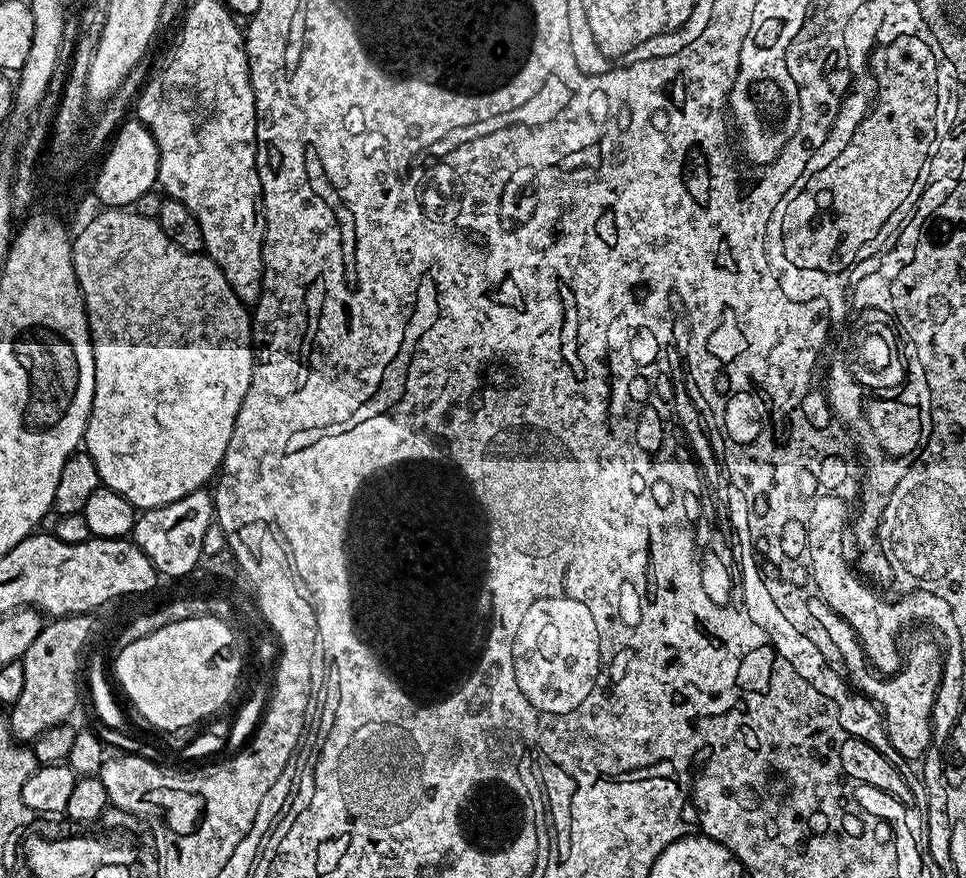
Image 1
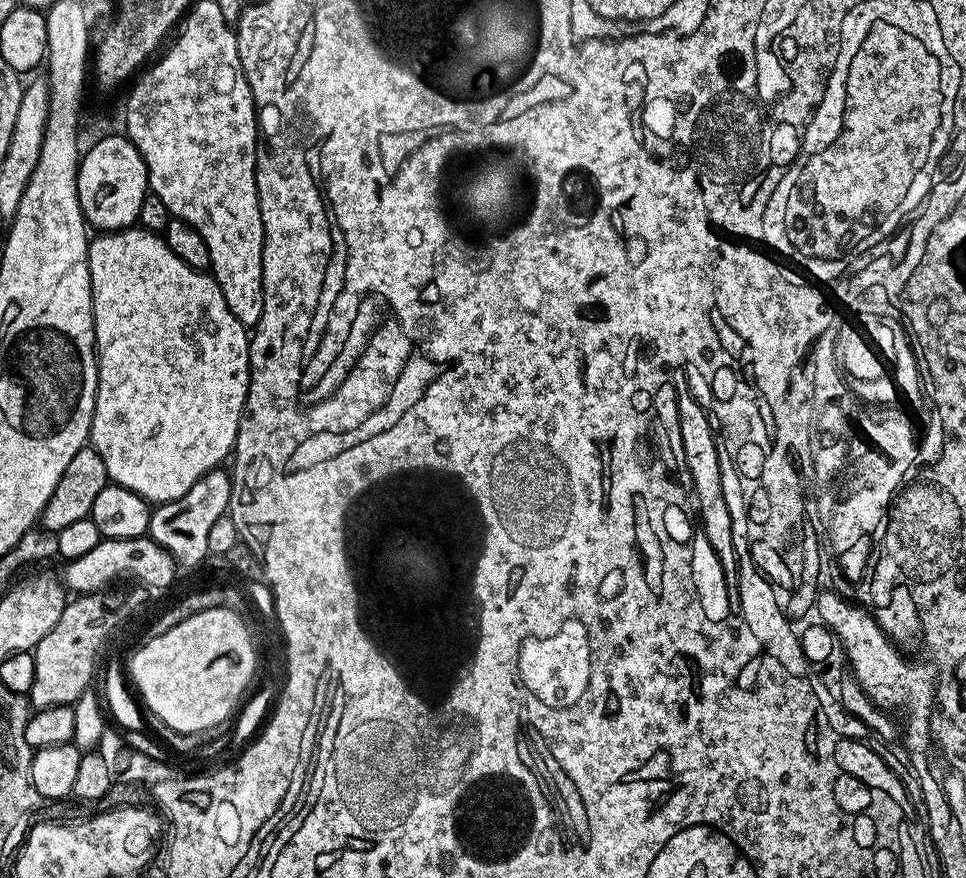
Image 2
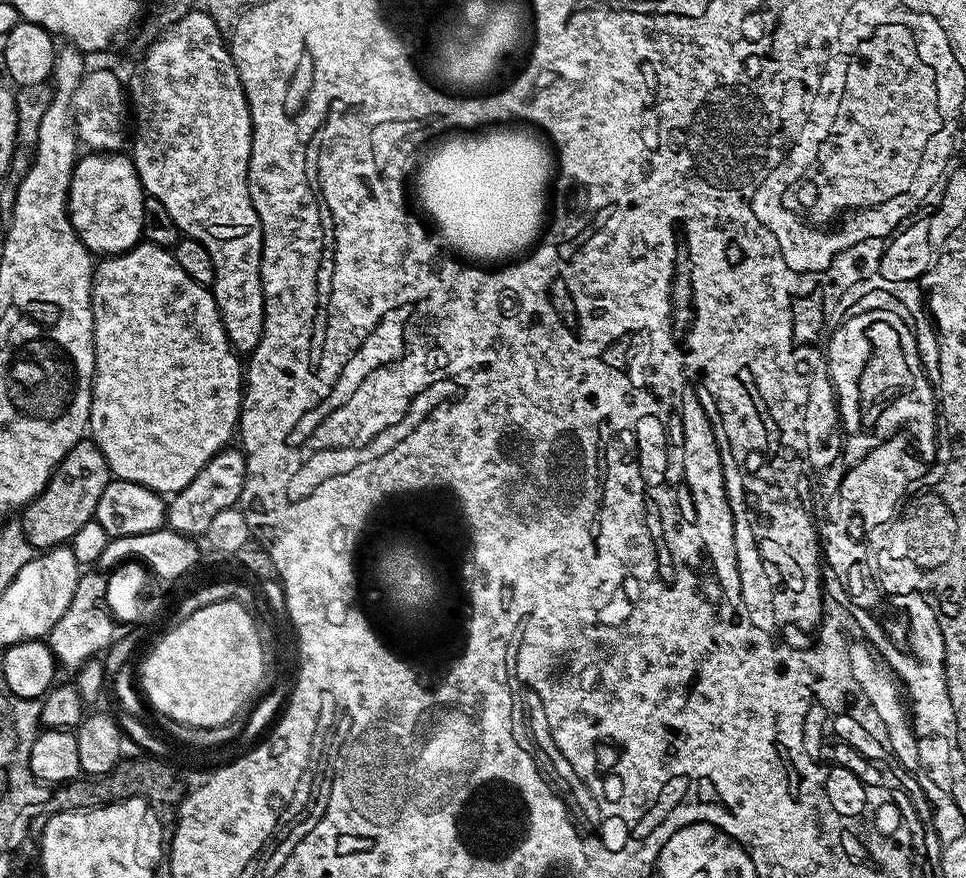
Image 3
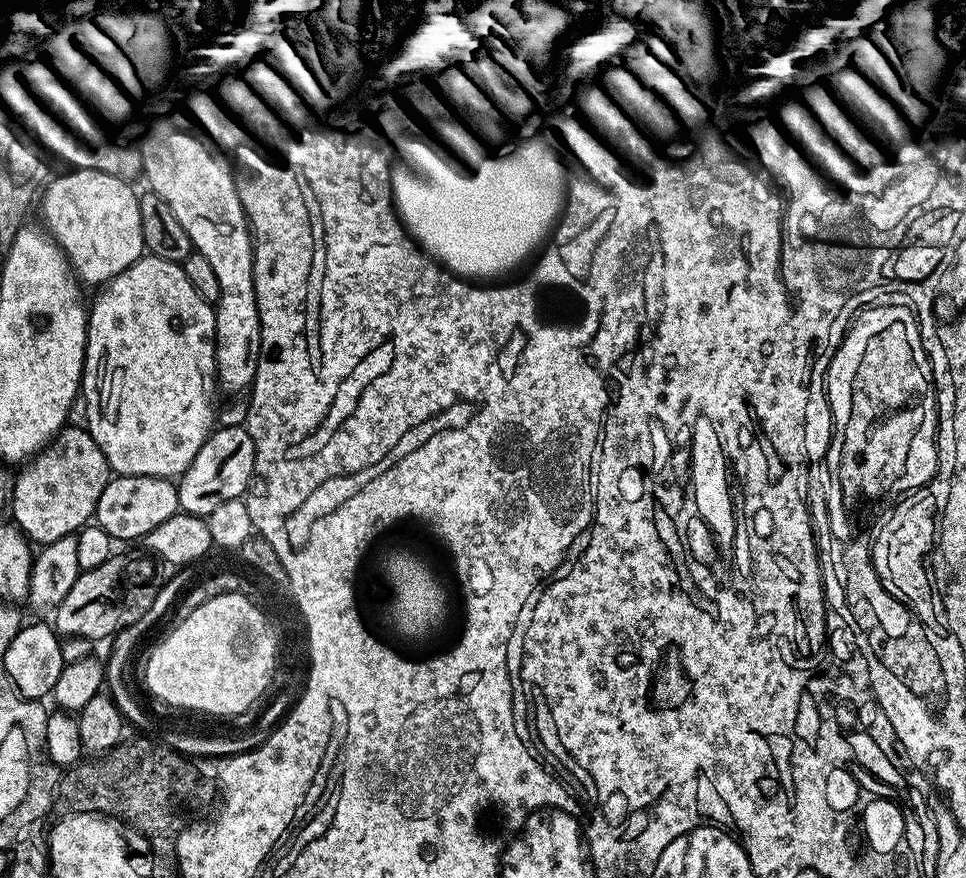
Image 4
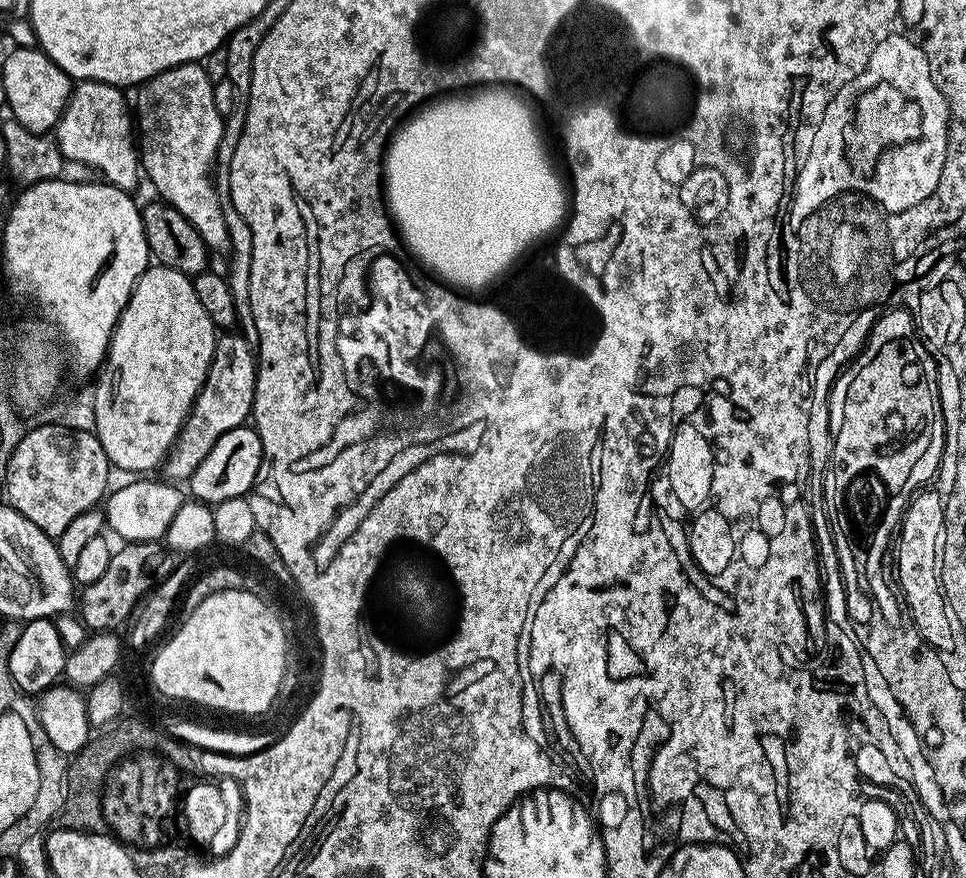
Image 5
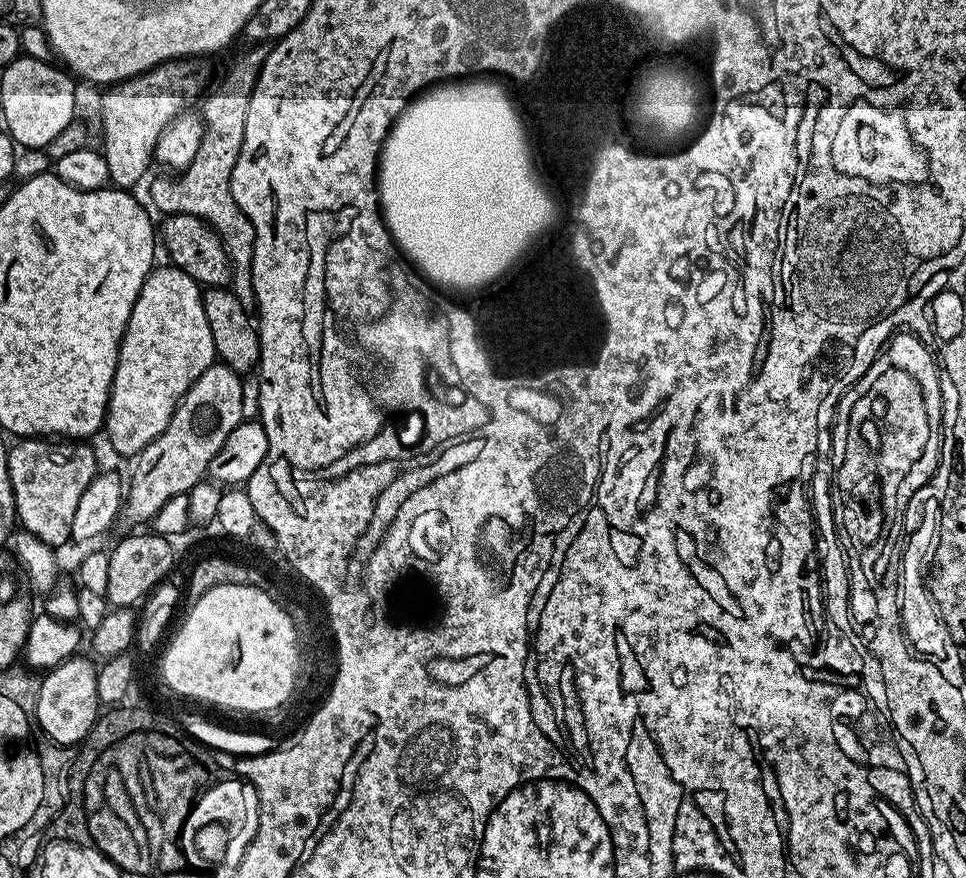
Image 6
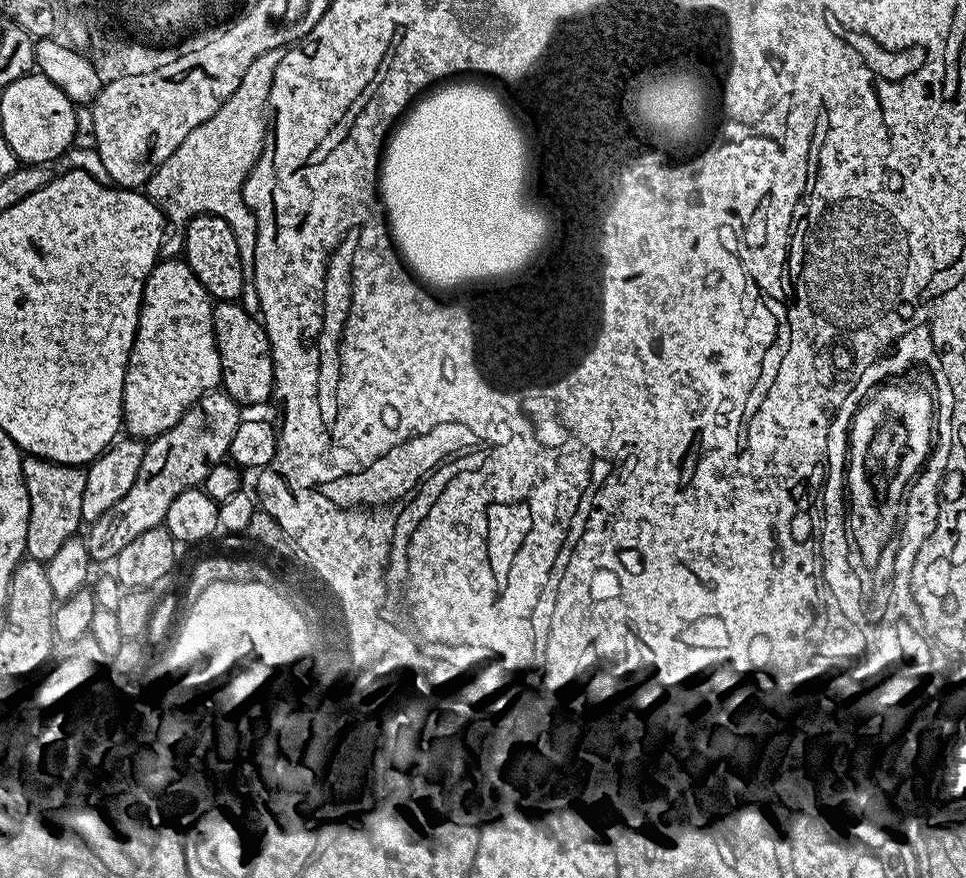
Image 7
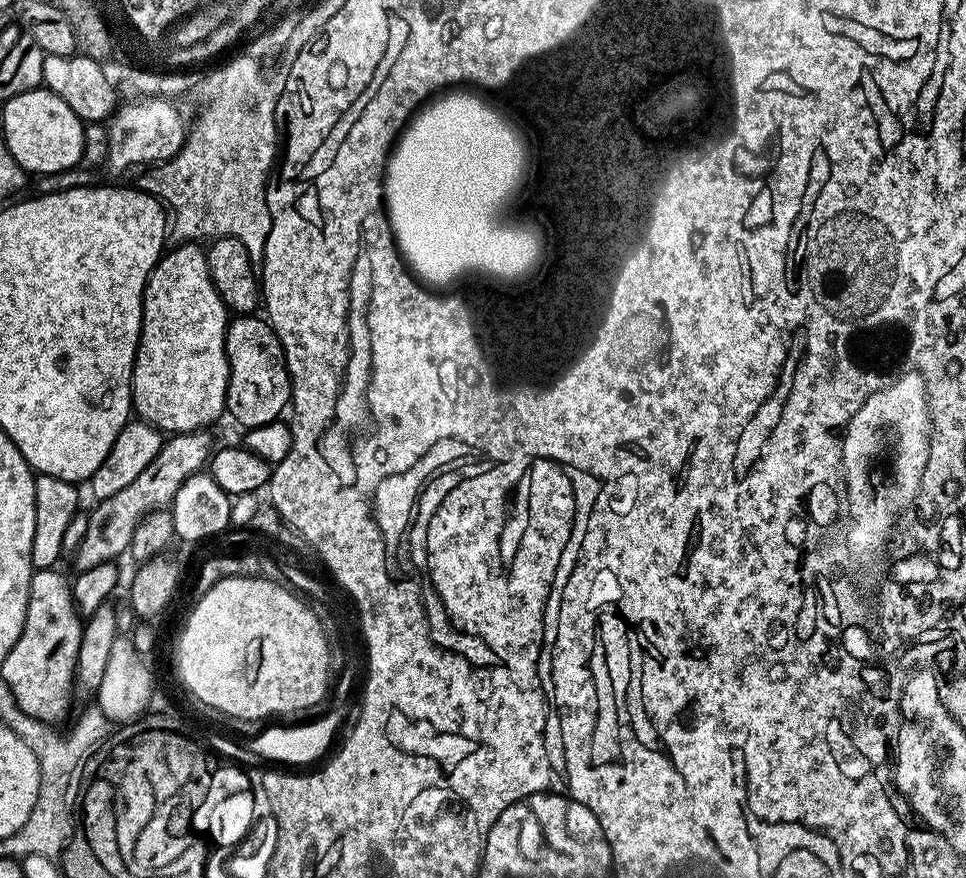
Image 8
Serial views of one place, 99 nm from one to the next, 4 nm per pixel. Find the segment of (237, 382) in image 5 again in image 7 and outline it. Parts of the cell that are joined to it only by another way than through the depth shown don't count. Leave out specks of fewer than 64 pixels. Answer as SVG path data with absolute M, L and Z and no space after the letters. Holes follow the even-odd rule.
M213 390L206 393L198 402L194 402L170 426L170 430L161 436L153 436L147 441L142 466L138 466L138 478L110 510L106 510L96 520L91 521L89 532L86 532L88 553L93 561L115 561L116 556L146 530L158 528L164 524L170 510L170 502L186 490L203 485L209 468L221 463L228 456L228 447L234 438L234 430L242 419L241 409L224 393Z

